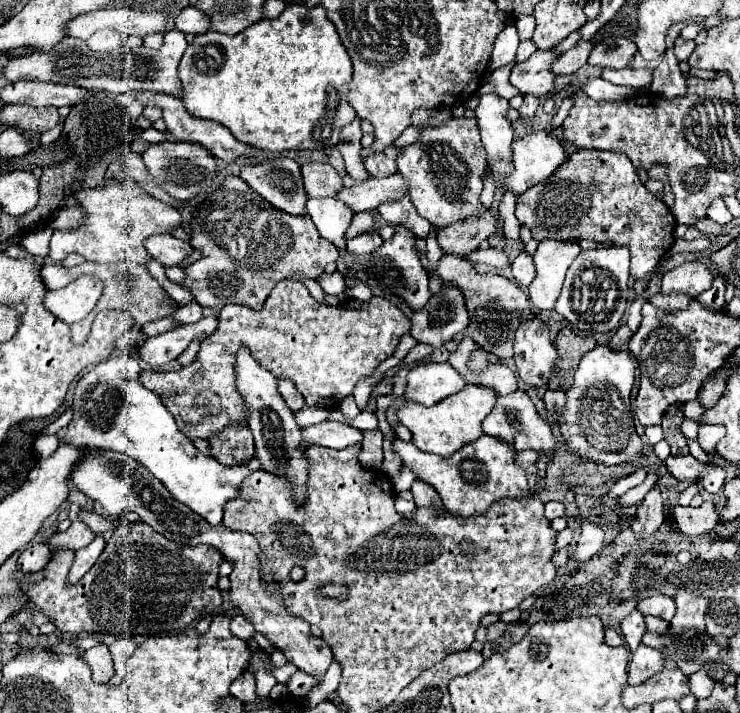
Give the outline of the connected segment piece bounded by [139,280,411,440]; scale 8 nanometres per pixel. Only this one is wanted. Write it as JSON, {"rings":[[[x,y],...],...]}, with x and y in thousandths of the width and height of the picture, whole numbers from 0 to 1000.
{"rings":[[[382,393],[366,407],[364,418],[355,426],[355,435],[350,438],[331,429],[301,429],[296,438],[296,460],[291,463],[291,468],[285,468],[280,477],[272,480],[272,491],[261,511],[239,522],[193,519],[188,533],[209,553],[218,555],[234,553],[226,558],[226,572],[234,581],[242,603],[255,617],[264,614],[280,617],[285,609],[296,606],[309,592],[334,592],[331,569],[323,558],[323,550],[318,547],[318,522],[315,522],[315,502],[326,485],[334,485],[342,502],[347,502],[350,511],[355,511],[372,527],[382,525],[385,530],[393,530],[401,547],[409,553],[415,569],[442,569],[442,567],[455,567],[466,555],[472,555],[485,530],[501,525],[515,505],[531,499],[542,471],[550,468],[553,463],[555,463],[555,449],[520,418],[504,418],[499,424],[466,421],[458,429],[442,429],[426,424],[407,396]]]}

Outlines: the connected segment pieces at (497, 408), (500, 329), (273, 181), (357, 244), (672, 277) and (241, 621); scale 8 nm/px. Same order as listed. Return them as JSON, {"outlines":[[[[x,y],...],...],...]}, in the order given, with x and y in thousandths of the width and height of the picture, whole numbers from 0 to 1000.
{"outlines":[[[[696,547],[685,555],[672,555],[672,564],[669,564],[664,581],[653,589],[653,606],[661,609],[661,612],[688,617],[688,623],[693,623],[699,631],[709,631],[709,628],[726,631],[728,634],[726,656],[736,656],[736,651],[742,645],[739,637],[753,628],[753,617],[745,606],[745,595],[723,578],[723,569],[720,569],[718,558],[707,547]]],[[[607,356],[596,359],[596,365],[591,367],[591,376],[588,376],[588,384],[593,387],[596,398],[618,401],[628,418],[628,429],[631,429],[636,454],[634,454],[631,466],[628,463],[623,466],[623,471],[631,468],[647,485],[658,488],[677,505],[693,502],[693,466],[704,452],[701,440],[718,438],[712,412],[707,407],[701,407],[701,401],[688,396],[685,390],[672,387],[672,384],[647,384],[628,362],[618,362],[618,359],[607,359]]],[[[393,222],[358,224],[355,230],[331,230],[323,247],[350,269],[372,292],[391,300],[412,300],[415,272],[409,266],[409,250],[404,230]]],[[[501,323],[501,325],[496,325],[496,328],[488,328],[488,331],[482,331],[482,334],[469,337],[469,353],[477,356],[477,359],[485,365],[485,362],[493,362],[496,356],[507,353],[515,342],[518,342],[515,331],[512,331],[507,323]]],[[[945,365],[926,367],[915,376],[907,376],[899,381],[893,396],[893,410],[923,410],[934,418],[945,415],[947,410],[958,407],[964,398],[966,384]]],[[[323,861],[323,864],[315,864],[315,867],[312,867],[312,886],[315,886],[318,892],[323,892],[326,898],[339,898],[342,889],[345,889],[345,881],[342,881],[342,875],[339,875],[336,870],[331,870],[331,867]]]]}

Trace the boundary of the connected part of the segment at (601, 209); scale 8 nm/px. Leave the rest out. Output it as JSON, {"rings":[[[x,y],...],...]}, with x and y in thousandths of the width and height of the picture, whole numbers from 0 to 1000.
{"rings":[[[780,210],[769,219],[766,230],[761,230],[739,255],[731,255],[728,261],[715,264],[712,269],[701,272],[699,295],[696,303],[701,306],[704,314],[718,320],[720,334],[726,337],[801,337],[807,342],[828,342],[828,345],[847,345],[853,351],[853,387],[855,393],[872,393],[885,370],[907,351],[912,339],[912,303],[907,295],[888,281],[864,252],[853,224],[842,216],[828,216],[826,213],[809,213],[809,210]]]}

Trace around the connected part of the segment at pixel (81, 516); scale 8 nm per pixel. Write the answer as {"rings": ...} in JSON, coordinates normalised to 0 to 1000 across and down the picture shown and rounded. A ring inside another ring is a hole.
{"rings":[[[109,712],[109,715],[107,715],[104,729],[109,729],[115,738],[120,738],[128,749],[131,749],[131,746],[136,746],[136,749],[139,749],[139,746],[145,746],[145,743],[153,743],[153,741],[155,741],[155,732],[153,732],[153,729],[147,729],[145,724],[126,721],[126,718],[115,715],[115,712]]]}

